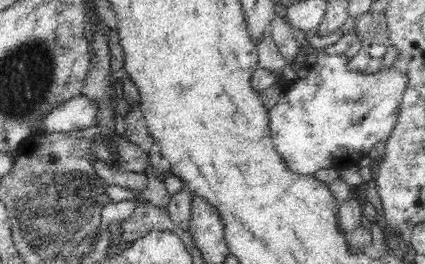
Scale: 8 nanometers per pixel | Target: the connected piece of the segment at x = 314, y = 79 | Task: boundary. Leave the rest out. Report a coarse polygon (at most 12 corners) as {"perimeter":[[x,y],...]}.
{"perimeter":[[315,49],[268,112],[289,171],[340,171],[385,142],[409,82]]}

